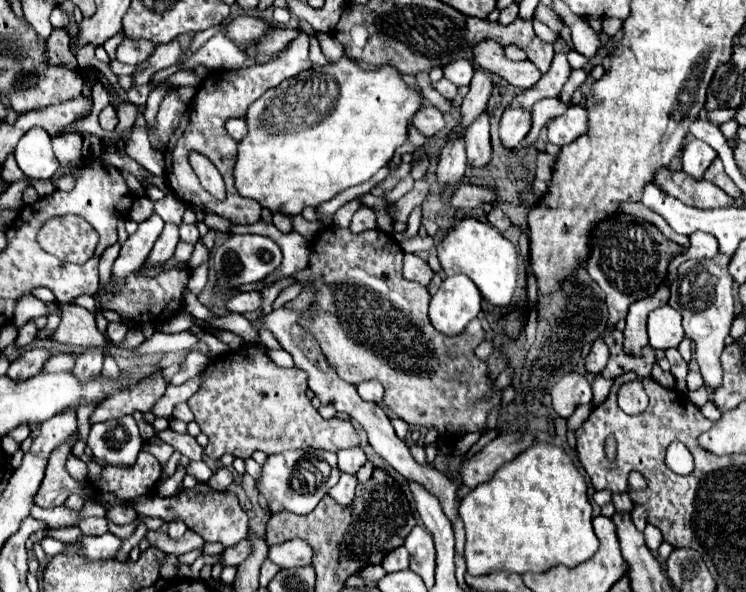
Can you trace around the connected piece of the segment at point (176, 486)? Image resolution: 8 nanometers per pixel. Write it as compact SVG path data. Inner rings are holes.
M182 458L180 460L180 466L178 466L178 470L174 472L174 476L170 476L168 480L162 480L160 482L160 486L158 486L158 496L160 498L170 498L170 496L174 496L178 490L180 490L180 486L182 486L182 478L184 478L184 468L188 466L188 458Z

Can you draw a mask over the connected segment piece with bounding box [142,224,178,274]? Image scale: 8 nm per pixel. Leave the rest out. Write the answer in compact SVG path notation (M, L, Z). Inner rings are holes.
M166 224L164 234L160 234L160 240L156 240L156 244L154 244L144 268L142 268L142 274L146 274L154 266L164 264L166 260L170 260L172 254L174 254L176 244L178 244L178 226L176 224Z

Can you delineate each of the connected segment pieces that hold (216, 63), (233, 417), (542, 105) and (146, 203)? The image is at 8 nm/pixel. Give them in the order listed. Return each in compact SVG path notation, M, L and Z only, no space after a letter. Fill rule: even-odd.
M220 30L216 36L212 36L200 50L196 50L186 62L182 64L174 64L166 70L158 70L158 74L152 76L152 84L160 84L166 78L170 78L172 74L180 72L180 70L192 70L198 64L202 66L210 66L210 68L226 68L226 70L238 70L238 68L248 68L252 64L258 62L266 62L272 56L256 56L256 58L248 58L242 54L242 50L238 50L236 44L232 44L232 40L228 40L228 36L224 36L224 30Z
M244 344L234 352L222 354L214 358L208 368L200 390L188 400L188 406L194 412L194 420L198 422L200 430L208 436L206 456L218 460L222 454L232 454L236 458L250 458L252 452L262 450L266 454L278 454L290 448L324 448L338 452L342 448L358 446L358 436L348 420L324 420L318 410L306 398L306 376L298 368L278 368L268 358L266 350L256 344Z
M542 98L540 102L536 102L532 106L532 130L528 132L526 140L524 140L524 146L530 146L536 142L538 134L540 134L540 128L544 126L544 116L548 118L546 124L552 120L552 118L558 118L560 114L564 114L568 110L568 104L564 104L560 98Z
M148 196L134 200L132 210L130 210L130 218L132 218L134 222L148 220L152 214L154 214L154 202L152 202Z

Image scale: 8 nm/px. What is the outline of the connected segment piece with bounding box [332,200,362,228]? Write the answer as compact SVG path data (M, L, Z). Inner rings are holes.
M352 200L352 202L348 202L348 204L344 204L336 214L334 214L334 224L336 226L340 226L340 228L348 228L350 226L350 218L352 218L352 214L360 208L362 204L358 202L358 200Z

